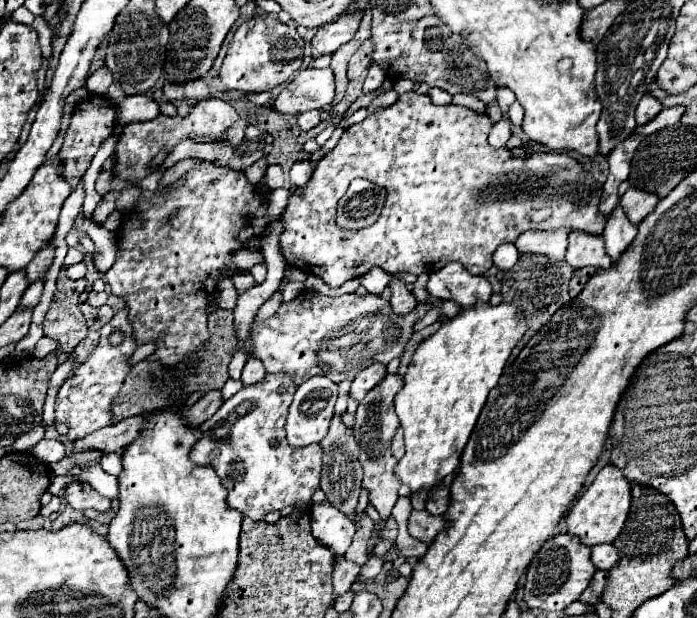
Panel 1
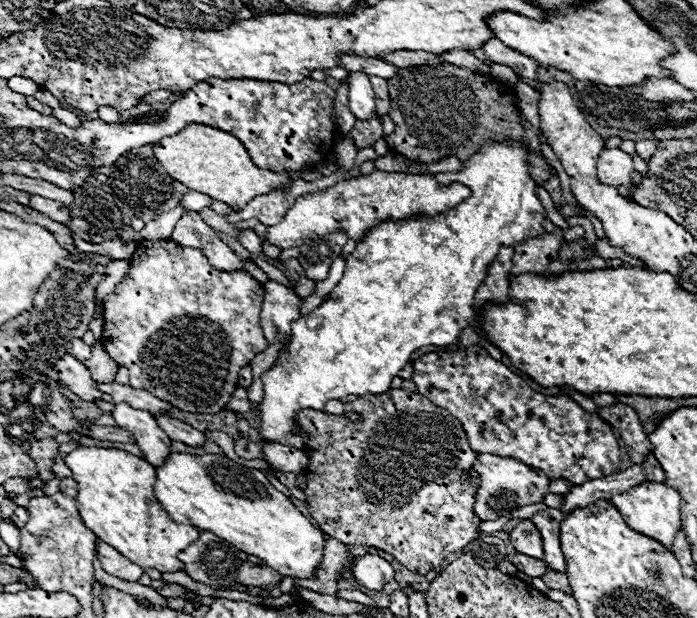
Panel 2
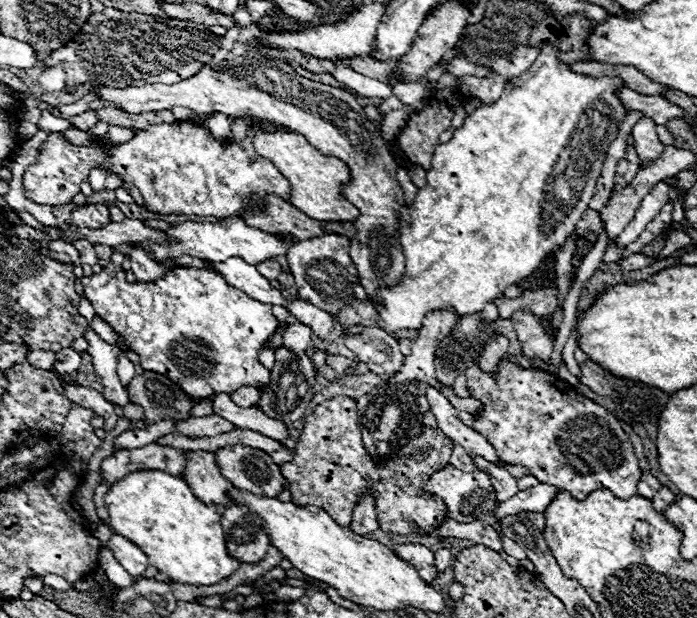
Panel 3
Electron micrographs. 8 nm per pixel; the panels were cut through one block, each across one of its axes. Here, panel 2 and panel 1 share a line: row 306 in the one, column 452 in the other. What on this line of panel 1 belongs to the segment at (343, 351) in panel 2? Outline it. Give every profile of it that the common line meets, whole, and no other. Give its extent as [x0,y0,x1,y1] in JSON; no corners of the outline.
[394,302,526,492]

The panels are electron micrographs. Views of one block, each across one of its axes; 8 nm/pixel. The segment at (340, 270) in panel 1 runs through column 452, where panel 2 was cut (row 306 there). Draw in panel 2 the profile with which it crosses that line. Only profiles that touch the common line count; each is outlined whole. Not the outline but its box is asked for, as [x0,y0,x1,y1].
[96,240,268,414]

